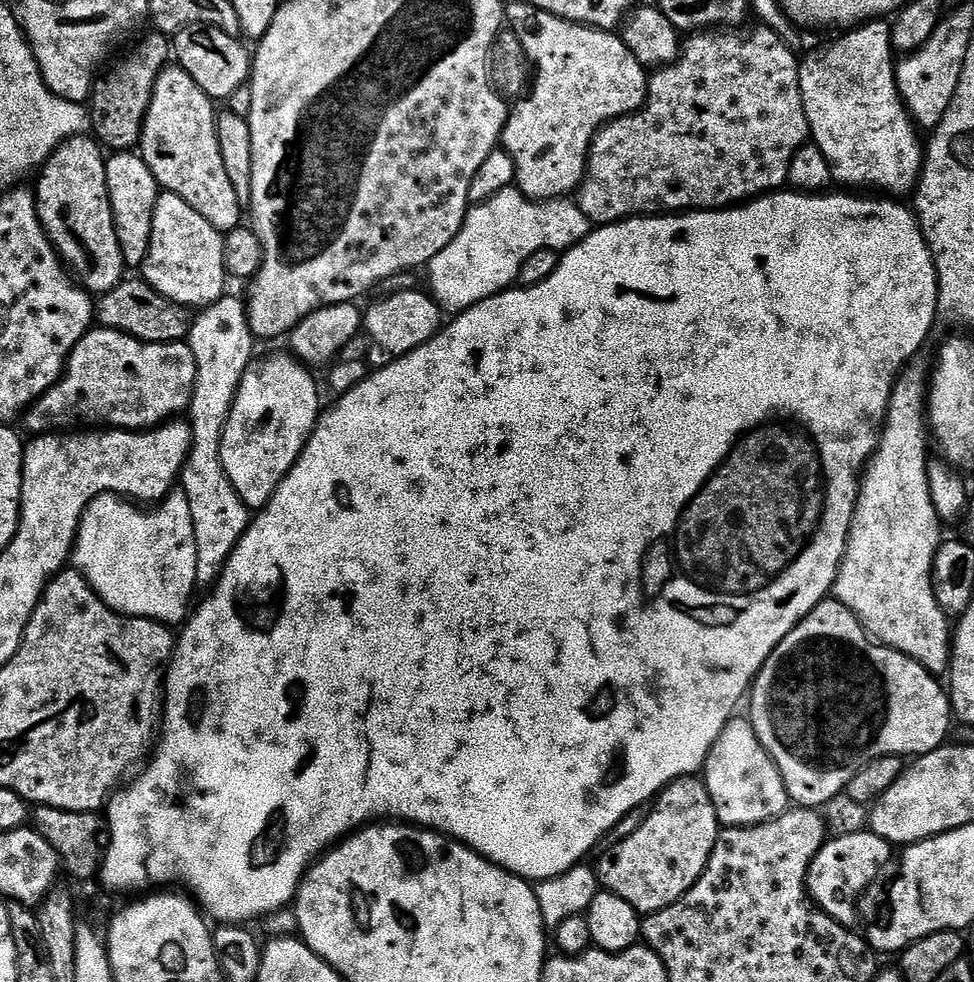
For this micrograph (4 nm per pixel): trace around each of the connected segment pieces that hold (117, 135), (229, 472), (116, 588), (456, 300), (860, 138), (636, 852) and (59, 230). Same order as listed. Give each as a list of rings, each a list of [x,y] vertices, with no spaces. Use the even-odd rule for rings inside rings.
[[[151,34],[108,76],[104,84],[104,97],[100,100],[100,128],[116,150],[132,150],[140,143],[144,132],[144,119],[154,94],[154,86],[164,71],[170,52],[169,37]]]
[[[295,358],[287,359],[257,363],[245,374],[236,394],[232,413],[228,416],[228,425],[224,428],[224,440],[220,443],[220,461],[224,464],[224,473],[230,478],[237,494],[252,510],[263,510],[271,503],[280,489],[280,484],[304,453],[304,448],[312,433],[316,431],[316,425],[322,416],[320,388],[316,385],[315,378],[308,373],[311,371],[301,361]]]
[[[182,490],[173,491],[162,507],[164,512],[147,516],[140,509],[143,507],[123,496],[105,494],[94,498],[80,520],[70,560],[75,571],[88,579],[94,591],[115,612],[177,626],[189,619],[193,607],[192,595],[198,589],[200,578],[200,555],[187,494]]]
[[[513,186],[502,190],[494,198],[490,198],[485,204],[477,204],[469,207],[468,216],[459,234],[429,262],[426,266],[428,272],[428,284],[430,295],[441,309],[448,314],[459,314],[468,308],[473,308],[478,302],[482,302],[491,296],[498,296],[501,292],[509,291],[519,281],[520,271],[530,258],[530,254],[538,254],[543,248],[555,248],[567,250],[581,244],[588,236],[590,222],[586,214],[582,214],[579,203],[571,199],[558,200],[534,200],[524,195],[519,187]]]
[[[877,18],[853,27],[833,44],[819,46],[800,60],[800,89],[808,119],[811,139],[826,154],[837,181],[844,184],[869,184],[885,188],[885,193],[900,194],[917,187],[922,175],[922,140],[916,137],[917,125],[900,99],[896,85],[896,64],[892,47],[892,30]]]
[[[685,778],[682,780],[676,780],[675,783],[668,785],[663,792],[660,793],[658,799],[655,801],[654,807],[657,808],[657,812],[652,812],[620,845],[616,848],[616,853],[608,860],[608,865],[605,866],[604,872],[602,868],[602,884],[607,891],[618,894],[622,898],[626,898],[628,902],[642,914],[651,914],[653,912],[660,912],[666,906],[671,904],[677,904],[685,894],[691,890],[697,882],[700,881],[700,875],[708,869],[708,860],[712,857],[712,851],[716,846],[716,839],[720,837],[722,831],[722,825],[718,814],[716,813],[716,807],[714,802],[710,798],[708,793],[708,787],[705,786],[703,779],[700,778]]]
[[[81,134],[60,145],[40,174],[42,176],[40,185],[36,188],[37,202],[35,203],[38,205],[40,222],[52,242],[52,247],[56,249],[61,261],[70,269],[79,287],[92,294],[103,294],[117,288],[125,279],[126,261],[124,250],[120,245],[120,232],[116,229],[112,199],[108,197],[106,152],[103,152],[90,137],[91,135]]]

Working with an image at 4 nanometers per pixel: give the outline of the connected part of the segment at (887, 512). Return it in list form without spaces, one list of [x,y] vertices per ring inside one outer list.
[[[905,379],[903,383],[897,387],[892,393],[891,406],[888,407],[886,417],[886,425],[882,433],[879,449],[870,464],[867,471],[866,479],[863,481],[860,491],[860,503],[856,510],[856,518],[852,523],[852,539],[848,541],[848,553],[842,558],[844,566],[838,570],[838,579],[834,585],[835,599],[841,600],[855,616],[863,621],[865,628],[879,643],[885,648],[893,648],[902,654],[906,654],[910,658],[917,660],[927,672],[933,676],[940,678],[949,671],[952,662],[952,650],[954,647],[954,628],[948,619],[949,613],[940,605],[940,599],[936,596],[936,585],[934,583],[934,573],[936,570],[936,555],[940,550],[942,543],[942,525],[940,518],[936,513],[932,494],[930,492],[930,482],[928,481],[928,466],[930,457],[928,457],[928,444],[930,448],[930,417],[926,411],[926,388],[919,384],[916,380]]]

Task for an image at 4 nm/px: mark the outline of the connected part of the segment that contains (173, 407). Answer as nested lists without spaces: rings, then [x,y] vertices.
[[[96,326],[77,342],[64,375],[23,413],[22,421],[32,434],[73,426],[151,430],[179,417],[180,411],[191,405],[195,389],[196,363],[187,343],[148,344],[124,332]]]

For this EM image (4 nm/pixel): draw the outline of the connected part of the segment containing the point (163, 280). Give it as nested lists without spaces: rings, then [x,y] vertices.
[[[161,191],[156,199],[152,241],[142,271],[143,279],[158,290],[158,294],[189,310],[203,310],[226,295],[224,287],[230,281],[230,271],[225,237],[213,224],[206,222],[194,206],[178,198],[178,194]]]

